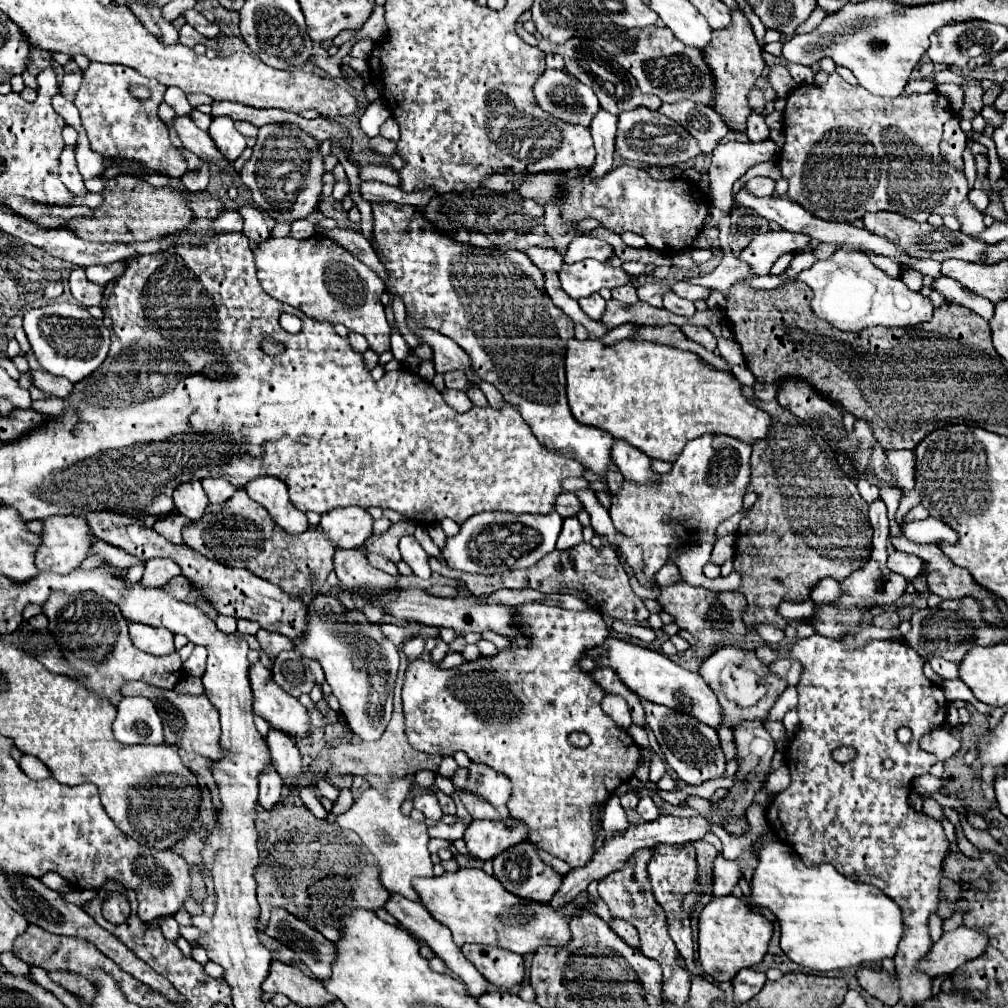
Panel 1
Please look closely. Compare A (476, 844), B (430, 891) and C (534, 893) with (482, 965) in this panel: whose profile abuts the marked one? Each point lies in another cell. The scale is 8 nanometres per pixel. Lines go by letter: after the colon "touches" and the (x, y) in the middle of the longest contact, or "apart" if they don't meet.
A: apart
B: touches (492, 945)
C: apart

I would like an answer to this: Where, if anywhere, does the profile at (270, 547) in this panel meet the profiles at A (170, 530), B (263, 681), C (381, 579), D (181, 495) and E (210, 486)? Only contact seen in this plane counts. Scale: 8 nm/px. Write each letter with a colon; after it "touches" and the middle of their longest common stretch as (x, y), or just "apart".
A: touches (182, 534)
B: apart
C: touches (332, 559)
D: touches (202, 516)
E: touches (226, 500)

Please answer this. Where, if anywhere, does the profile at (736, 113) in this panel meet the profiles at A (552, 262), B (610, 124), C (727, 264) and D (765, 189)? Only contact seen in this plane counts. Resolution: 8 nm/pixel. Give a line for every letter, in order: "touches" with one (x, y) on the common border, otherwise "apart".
A: apart
B: apart
C: apart
D: apart

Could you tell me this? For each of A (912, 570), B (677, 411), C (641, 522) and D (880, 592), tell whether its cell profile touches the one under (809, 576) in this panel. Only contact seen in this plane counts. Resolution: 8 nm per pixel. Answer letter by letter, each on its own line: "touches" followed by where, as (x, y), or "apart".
A: apart
B: touches (760, 409)
C: touches (749, 468)
D: touches (871, 544)

